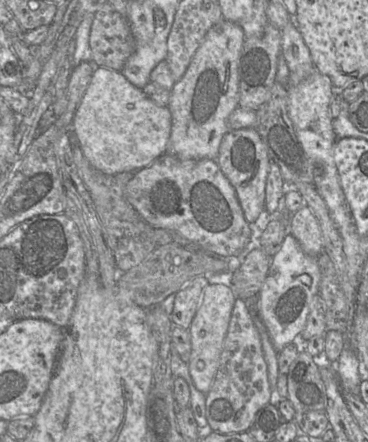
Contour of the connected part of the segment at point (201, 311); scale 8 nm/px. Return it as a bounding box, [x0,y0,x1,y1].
[189,284,237,394]

